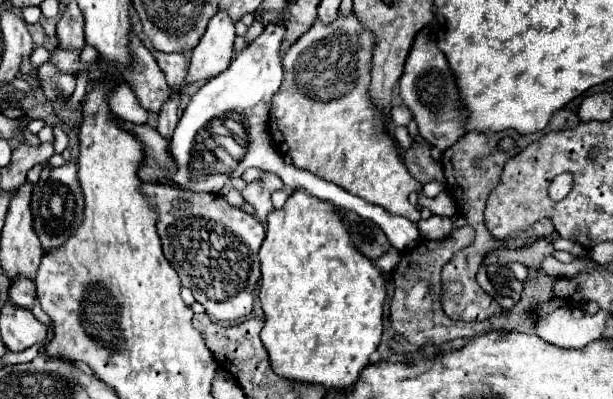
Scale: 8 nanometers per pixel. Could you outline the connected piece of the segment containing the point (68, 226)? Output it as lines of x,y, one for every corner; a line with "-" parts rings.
65,164
61,168
53,168
47,180
39,180
33,188
31,210
35,216
35,232
49,252
69,240
69,236
79,228
83,220
83,192
77,180
77,166

